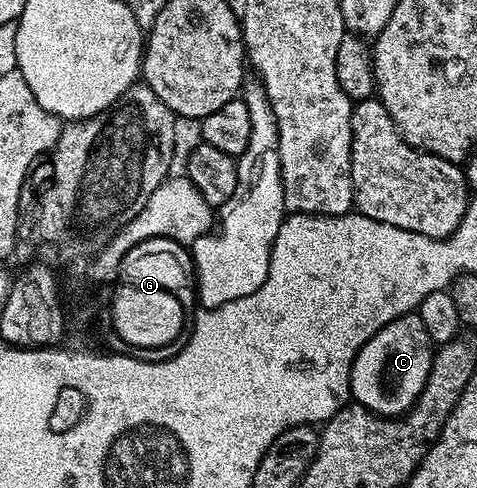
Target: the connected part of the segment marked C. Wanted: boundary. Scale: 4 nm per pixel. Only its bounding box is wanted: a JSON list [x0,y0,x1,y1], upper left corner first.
[350,314,436,418]

